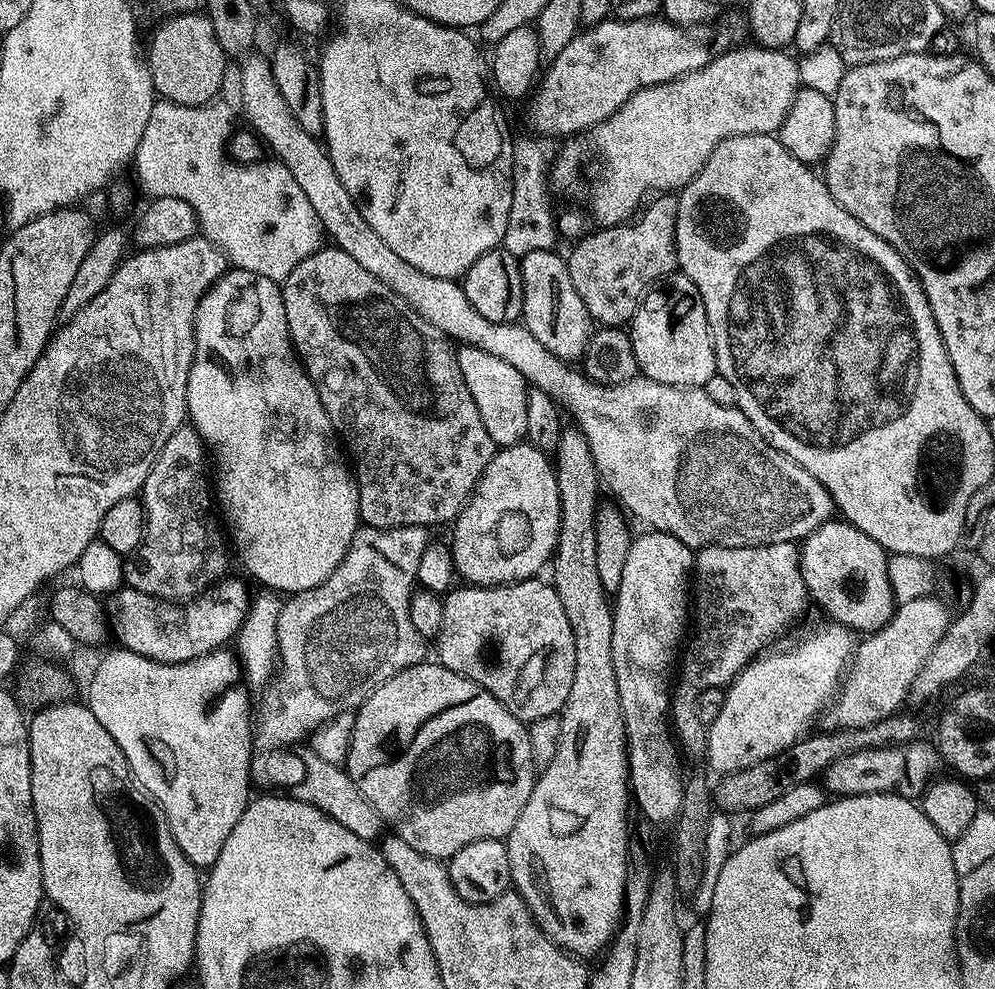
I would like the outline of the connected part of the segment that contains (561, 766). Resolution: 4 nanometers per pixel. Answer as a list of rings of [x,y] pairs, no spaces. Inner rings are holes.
[[[561,427],[554,449],[554,467],[560,499],[560,537],[550,561],[550,583],[562,602],[562,610],[566,610],[566,618],[574,634],[574,682],[570,682],[570,694],[564,709],[558,713],[562,722],[562,738],[558,738],[554,762],[550,762],[550,766],[543,768],[537,775],[530,798],[526,798],[526,806],[522,806],[522,814],[518,814],[518,822],[514,822],[506,843],[512,875],[511,887],[526,902],[536,925],[559,948],[577,958],[585,958],[595,952],[603,953],[608,948],[625,915],[624,887],[629,872],[630,843],[628,743],[618,698],[618,682],[614,678],[613,605],[599,581],[595,561],[596,498],[602,490],[602,481],[594,466],[590,446],[579,428]]]

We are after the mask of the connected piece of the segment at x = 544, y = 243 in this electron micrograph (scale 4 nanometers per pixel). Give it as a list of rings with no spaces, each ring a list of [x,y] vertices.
[[[516,138],[512,143],[511,206],[501,247],[518,258],[534,250],[555,247],[558,233],[548,188],[550,189],[550,160],[547,160],[543,148],[530,138]]]

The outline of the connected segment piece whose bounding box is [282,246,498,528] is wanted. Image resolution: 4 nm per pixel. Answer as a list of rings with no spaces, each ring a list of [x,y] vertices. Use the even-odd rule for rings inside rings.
[[[321,246],[314,254],[310,254],[310,258],[302,258],[302,262],[298,262],[298,266],[294,266],[294,270],[290,270],[290,274],[282,282],[282,291],[284,294],[284,305],[286,306],[286,322],[288,323],[288,337],[292,339],[292,346],[296,350],[296,355],[304,369],[308,371],[310,382],[314,382],[314,390],[318,390],[318,398],[322,398],[322,406],[326,410],[326,414],[332,423],[332,429],[337,434],[339,443],[342,445],[343,451],[346,453],[347,459],[350,461],[351,467],[354,469],[354,483],[358,494],[360,495],[360,518],[367,527],[370,528],[401,528],[402,526],[433,526],[432,524],[451,525],[456,517],[460,515],[464,509],[464,503],[468,501],[472,491],[475,490],[477,482],[482,478],[482,474],[486,470],[486,466],[492,461],[492,457],[498,451],[498,445],[490,438],[490,434],[486,434],[486,426],[482,426],[482,414],[478,414],[478,406],[474,406],[474,398],[470,394],[470,390],[466,390],[466,382],[462,378],[462,370],[458,370],[458,362],[453,345],[442,335],[434,326],[430,326],[430,322],[426,322],[423,318],[408,305],[398,294],[394,294],[394,290],[390,290],[390,286],[385,286],[383,282],[378,282],[378,278],[374,278],[374,274],[369,274],[363,266],[358,266],[358,262],[354,262],[354,258],[350,258],[350,254],[346,254],[341,248],[335,246]]]

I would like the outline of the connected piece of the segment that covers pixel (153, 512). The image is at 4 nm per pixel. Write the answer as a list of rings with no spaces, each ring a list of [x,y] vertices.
[[[191,423],[181,424],[170,438],[166,438],[166,446],[162,446],[154,466],[150,466],[150,474],[146,474],[146,482],[138,493],[138,499],[144,505],[144,537],[135,552],[123,561],[123,583],[127,587],[169,602],[187,602],[225,579],[230,548],[225,533],[223,536],[216,525],[214,496],[210,491],[209,473],[208,476],[204,473],[204,460],[206,464],[205,442]]]

